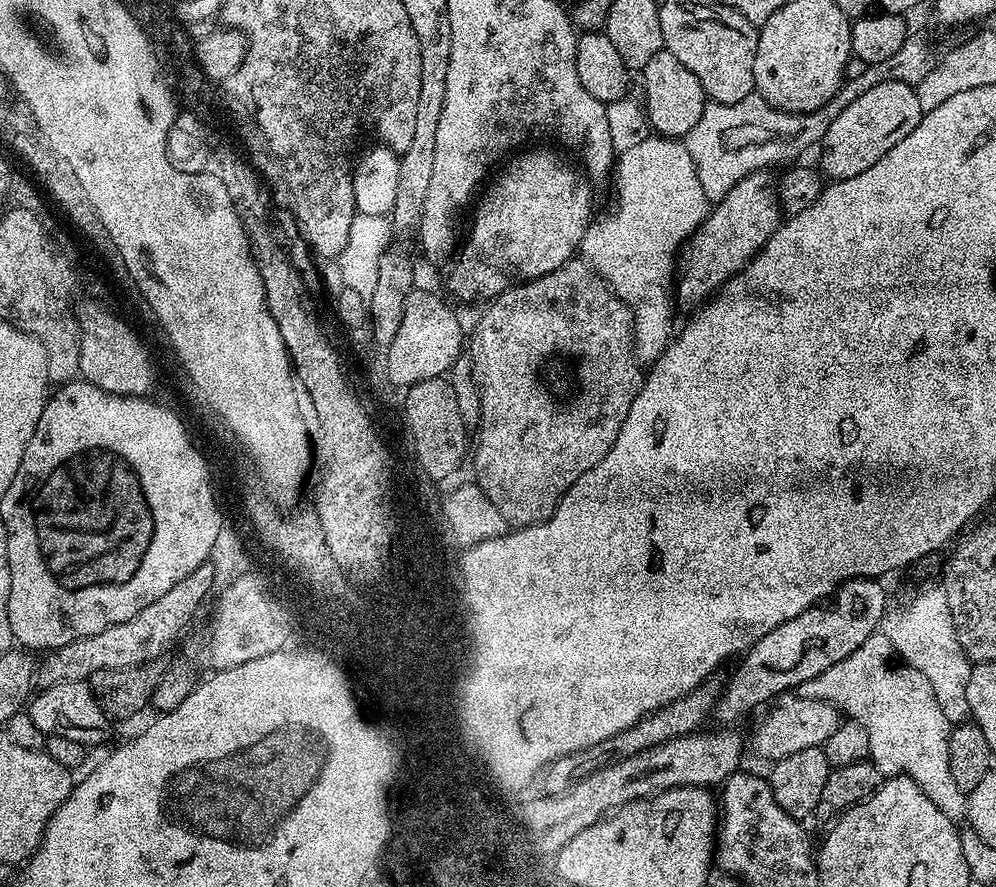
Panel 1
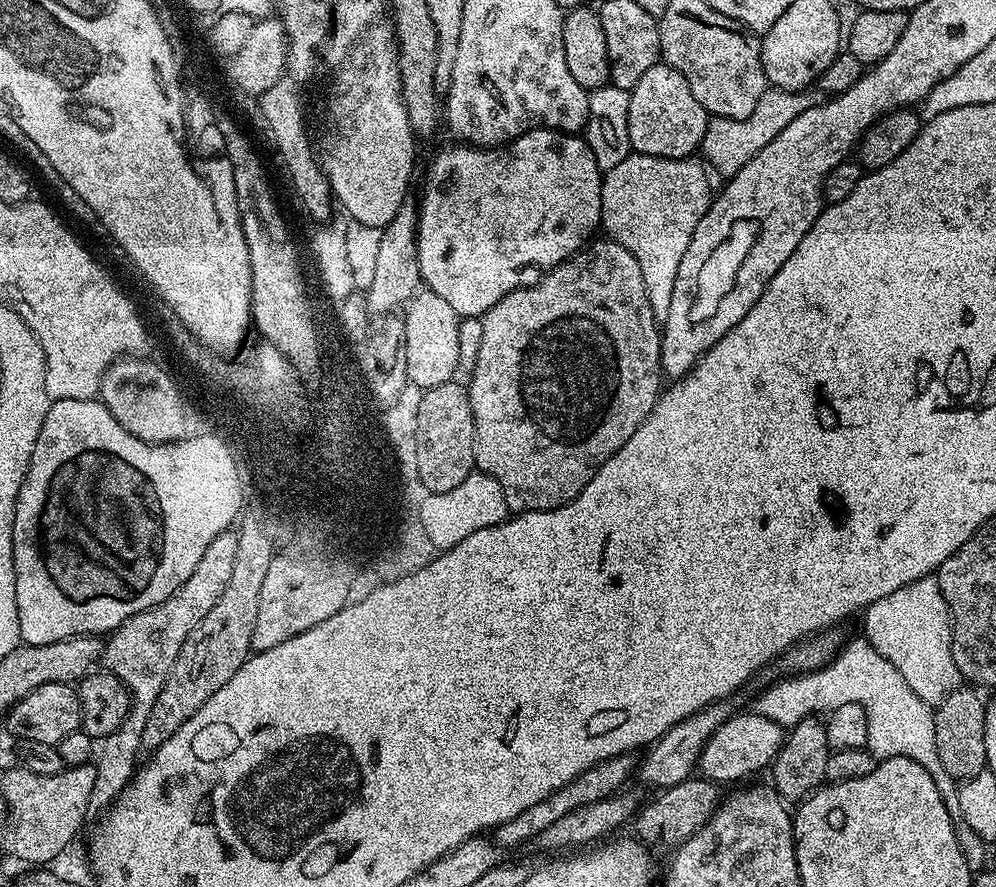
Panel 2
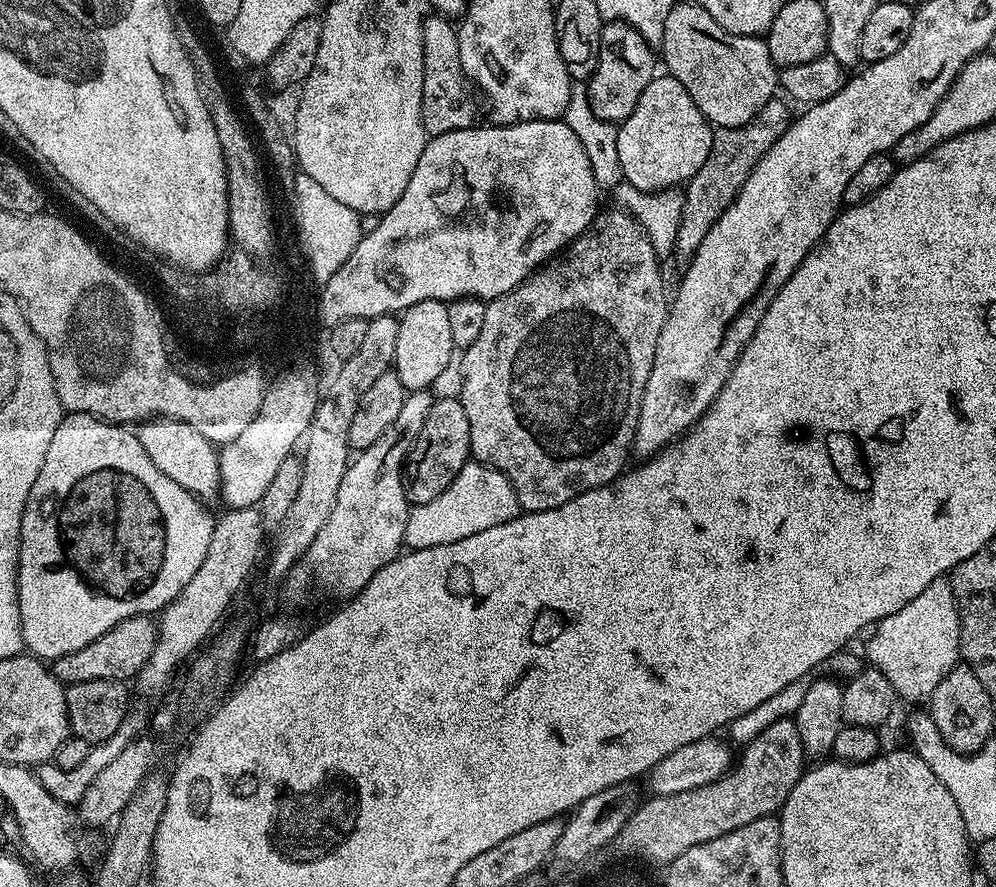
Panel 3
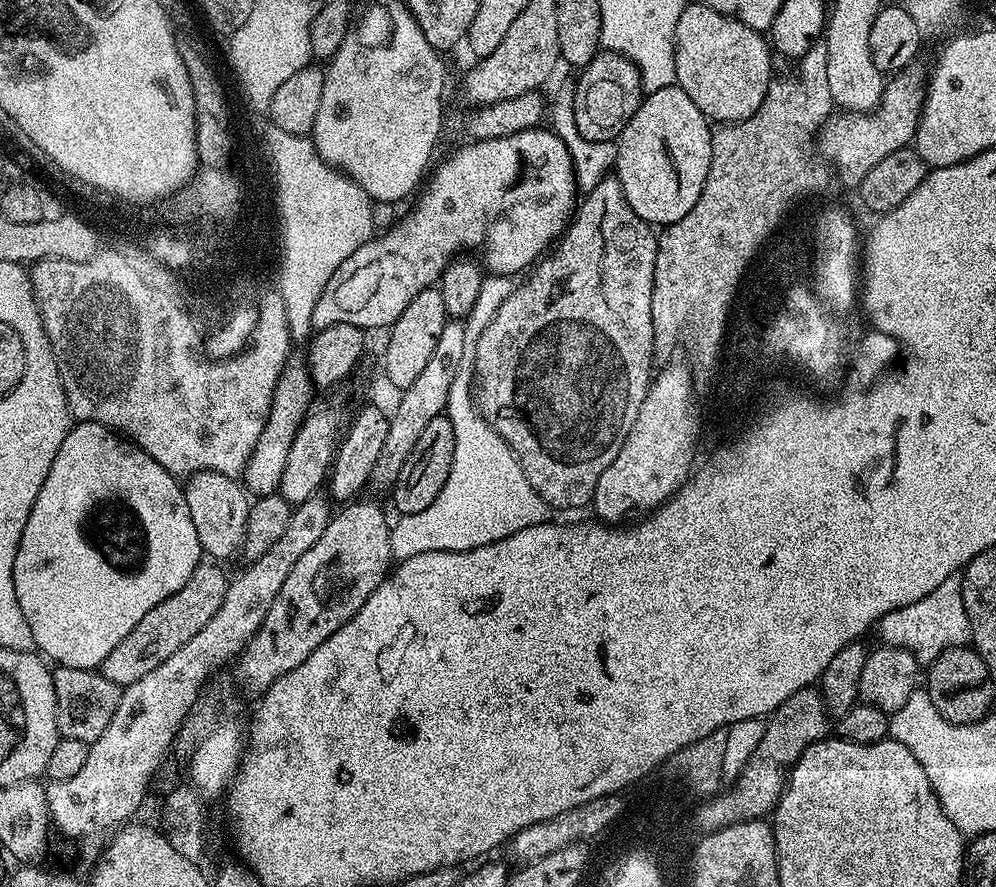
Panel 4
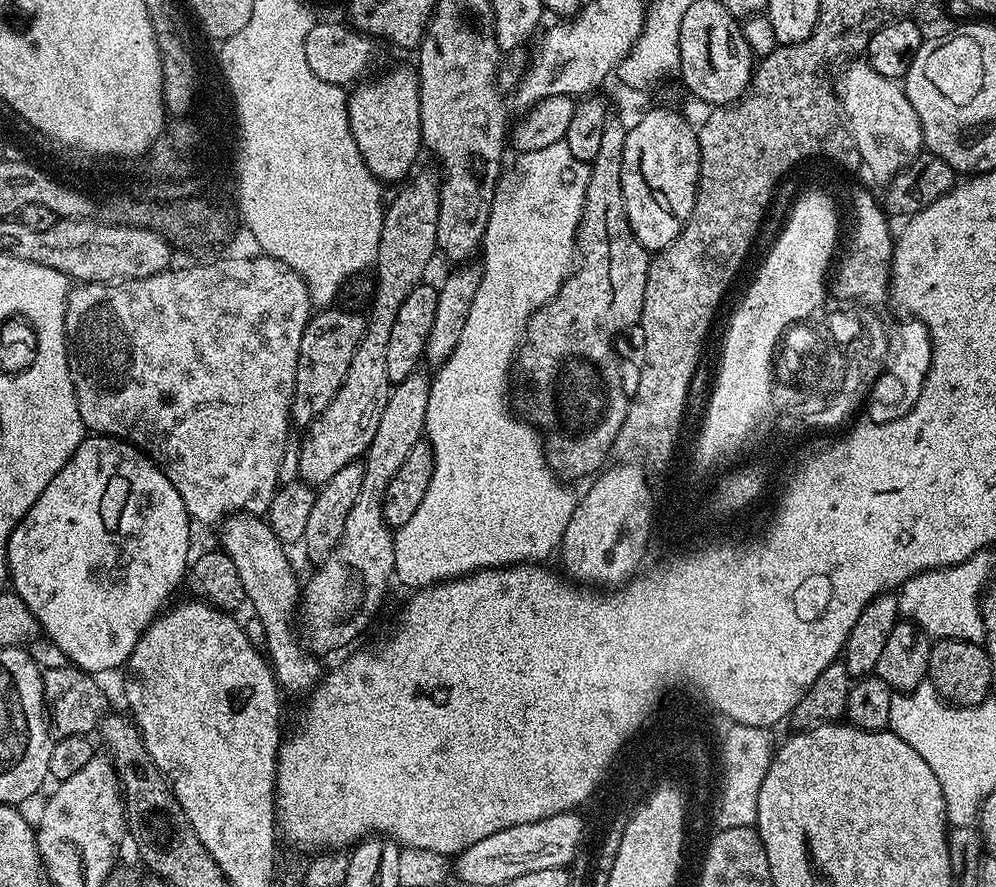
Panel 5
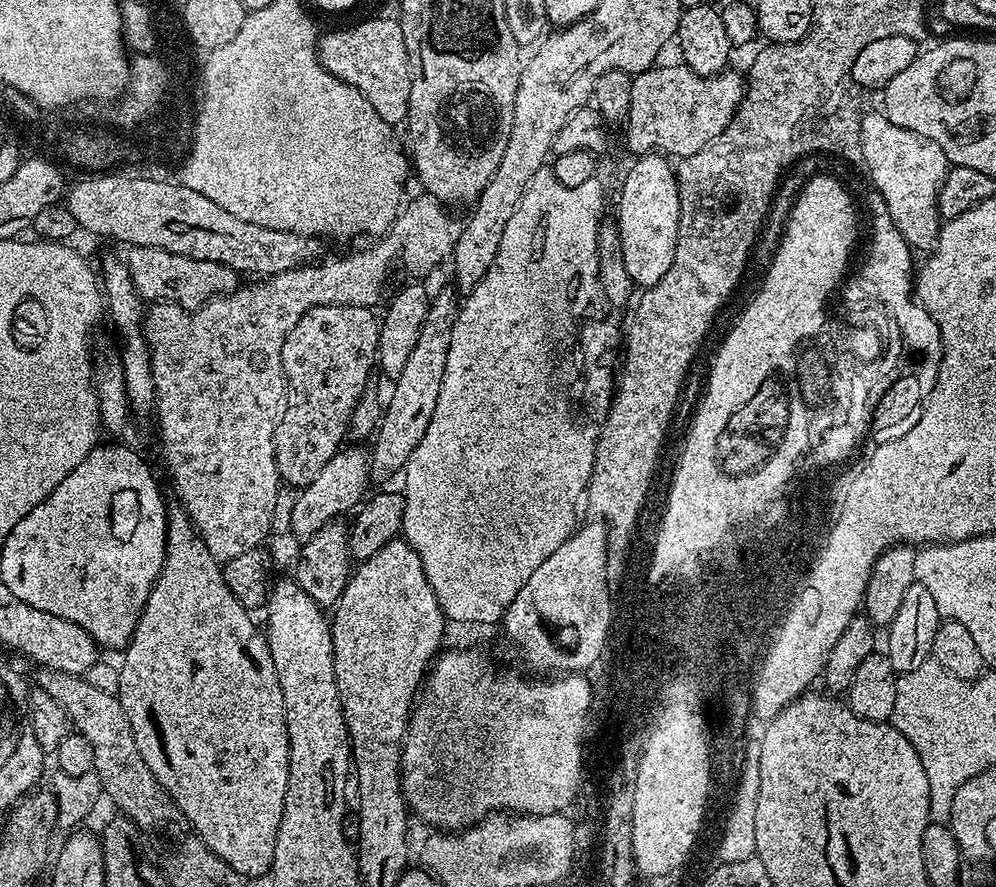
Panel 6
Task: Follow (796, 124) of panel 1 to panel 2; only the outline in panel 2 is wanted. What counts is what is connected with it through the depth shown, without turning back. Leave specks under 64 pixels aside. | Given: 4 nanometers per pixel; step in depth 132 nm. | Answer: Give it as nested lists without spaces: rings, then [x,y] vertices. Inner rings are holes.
[[[769,86],[765,88],[762,98],[758,98],[758,106],[754,106],[754,114],[741,120],[727,120],[721,116],[709,119],[702,145],[702,153],[704,152],[705,156],[703,159],[707,167],[713,173],[721,172],[721,177],[724,178],[742,170],[742,166],[746,166],[746,162],[750,162],[750,158],[754,158],[754,154],[758,154],[762,146],[774,142],[774,138],[778,138],[778,134],[782,134],[782,130],[786,130],[786,126],[790,126],[790,122],[794,122],[798,114],[825,102],[825,94],[816,91],[791,92]]]

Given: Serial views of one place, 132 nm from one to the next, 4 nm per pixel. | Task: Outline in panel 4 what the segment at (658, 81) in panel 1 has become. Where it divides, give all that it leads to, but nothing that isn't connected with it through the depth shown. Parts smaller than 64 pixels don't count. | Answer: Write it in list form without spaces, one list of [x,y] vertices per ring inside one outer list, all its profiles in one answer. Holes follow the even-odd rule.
[[[664,84],[647,93],[641,100],[636,113],[624,123],[616,144],[616,162],[614,175],[619,180],[626,202],[630,202],[630,210],[638,214],[650,226],[667,226],[676,224],[698,202],[702,194],[702,186],[706,182],[706,174],[712,157],[713,125],[707,116],[694,106],[690,94],[682,90],[680,85]]]

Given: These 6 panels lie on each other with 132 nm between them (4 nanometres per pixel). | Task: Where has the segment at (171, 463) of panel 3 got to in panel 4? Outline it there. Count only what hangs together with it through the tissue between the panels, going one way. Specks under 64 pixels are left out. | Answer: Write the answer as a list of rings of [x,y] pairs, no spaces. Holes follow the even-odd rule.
[[[194,472],[183,485],[186,506],[190,510],[190,522],[198,530],[198,542],[213,561],[225,562],[244,547],[248,535],[246,522],[250,496],[239,479],[217,472]]]

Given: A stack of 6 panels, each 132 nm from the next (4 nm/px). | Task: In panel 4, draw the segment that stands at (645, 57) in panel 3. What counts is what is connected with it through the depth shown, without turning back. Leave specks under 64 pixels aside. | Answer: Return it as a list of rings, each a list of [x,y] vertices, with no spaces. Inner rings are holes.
[[[597,52],[585,68],[579,73],[580,80],[575,81],[574,118],[578,130],[585,140],[594,143],[615,141],[620,130],[638,110],[646,95],[646,88],[640,85],[640,72],[620,52]]]

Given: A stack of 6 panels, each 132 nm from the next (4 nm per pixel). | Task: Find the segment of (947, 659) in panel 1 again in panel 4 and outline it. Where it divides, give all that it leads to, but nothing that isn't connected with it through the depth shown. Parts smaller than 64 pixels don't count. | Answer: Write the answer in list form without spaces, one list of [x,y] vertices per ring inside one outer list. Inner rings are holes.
[[[953,578],[942,582],[926,598],[918,598],[918,602],[910,602],[910,606],[902,606],[898,610],[890,610],[878,622],[880,636],[889,648],[910,650],[914,658],[922,666],[930,666],[934,661],[951,648],[963,648],[971,641],[972,631],[968,615],[960,599],[960,580]]]

